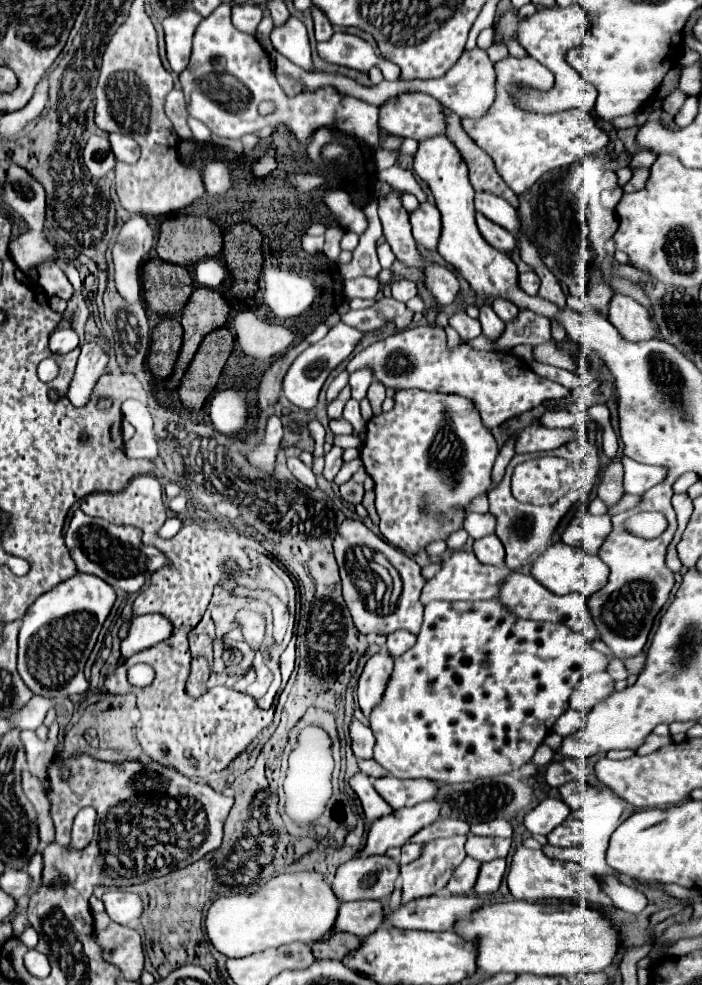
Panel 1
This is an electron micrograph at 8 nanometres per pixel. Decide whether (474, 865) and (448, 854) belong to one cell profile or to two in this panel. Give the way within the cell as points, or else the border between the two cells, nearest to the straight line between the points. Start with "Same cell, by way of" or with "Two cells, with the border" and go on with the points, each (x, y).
Two cells, with the border (444, 892), (444, 889), (448, 885), (448, 882), (452, 879), (453, 873), (456, 871), (456, 868), (464, 861), (464, 858), (466, 858), (467, 855)

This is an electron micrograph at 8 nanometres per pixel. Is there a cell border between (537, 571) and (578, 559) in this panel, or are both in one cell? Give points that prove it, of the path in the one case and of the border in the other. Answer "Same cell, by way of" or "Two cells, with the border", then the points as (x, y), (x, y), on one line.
Same cell, by way of (547, 562)

